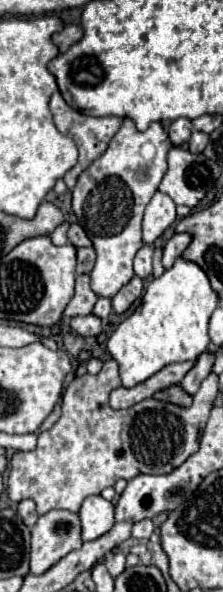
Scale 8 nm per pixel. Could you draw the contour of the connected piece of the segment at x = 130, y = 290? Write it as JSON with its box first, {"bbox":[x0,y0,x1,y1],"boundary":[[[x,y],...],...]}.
{"bbox":[112,276,144,314],"boundary":[[[134,276],[114,298],[112,298],[112,306],[114,306],[114,312],[116,314],[122,314],[130,308],[130,304],[142,294],[142,288],[144,288],[144,282],[142,278]]]}

